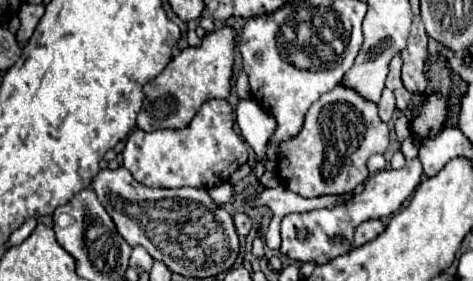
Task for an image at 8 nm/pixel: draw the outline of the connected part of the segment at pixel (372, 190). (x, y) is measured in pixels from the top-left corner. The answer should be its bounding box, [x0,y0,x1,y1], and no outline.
[280,137,422,265]

